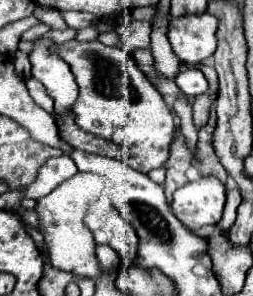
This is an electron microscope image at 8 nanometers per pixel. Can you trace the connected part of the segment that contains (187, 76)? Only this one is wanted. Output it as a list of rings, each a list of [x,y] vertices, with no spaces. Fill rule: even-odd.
[[[186,66],[180,70],[176,76],[176,86],[186,94],[186,96],[198,96],[204,94],[208,88],[208,80],[204,78],[202,70],[196,66]]]

